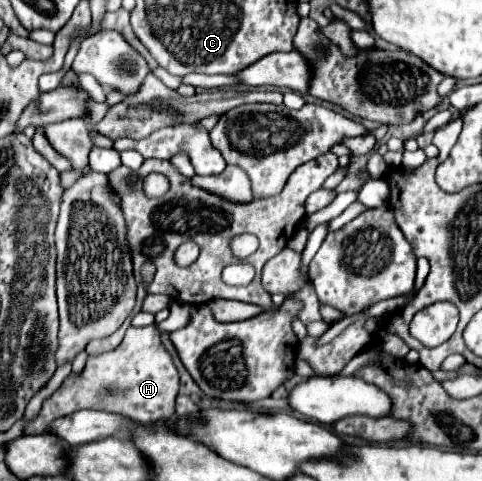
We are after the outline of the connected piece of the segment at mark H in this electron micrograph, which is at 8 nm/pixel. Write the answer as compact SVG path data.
M153 324L145 328L131 326L115 350L89 356L83 372L69 374L53 396L43 402L41 412L23 426L23 432L43 434L55 418L69 416L77 410L105 410L139 424L151 424L175 412L177 392L179 374L169 352L161 344L161 332Z

